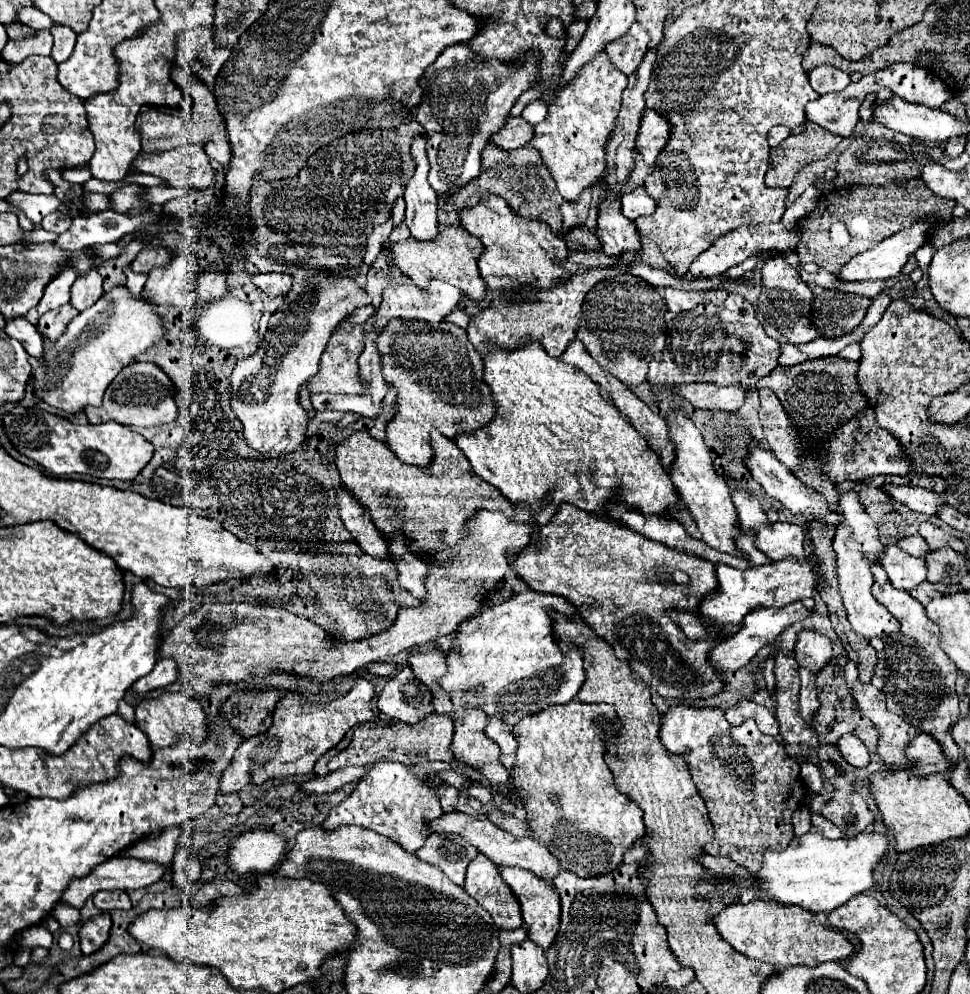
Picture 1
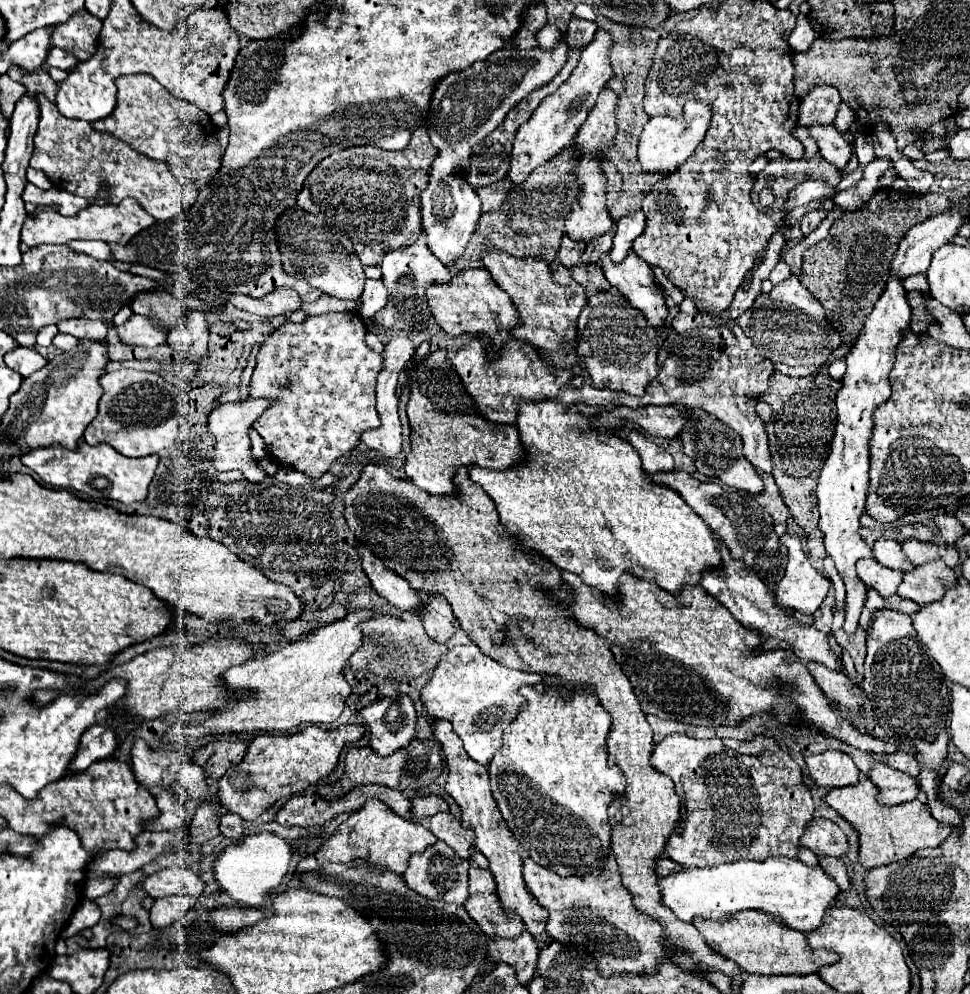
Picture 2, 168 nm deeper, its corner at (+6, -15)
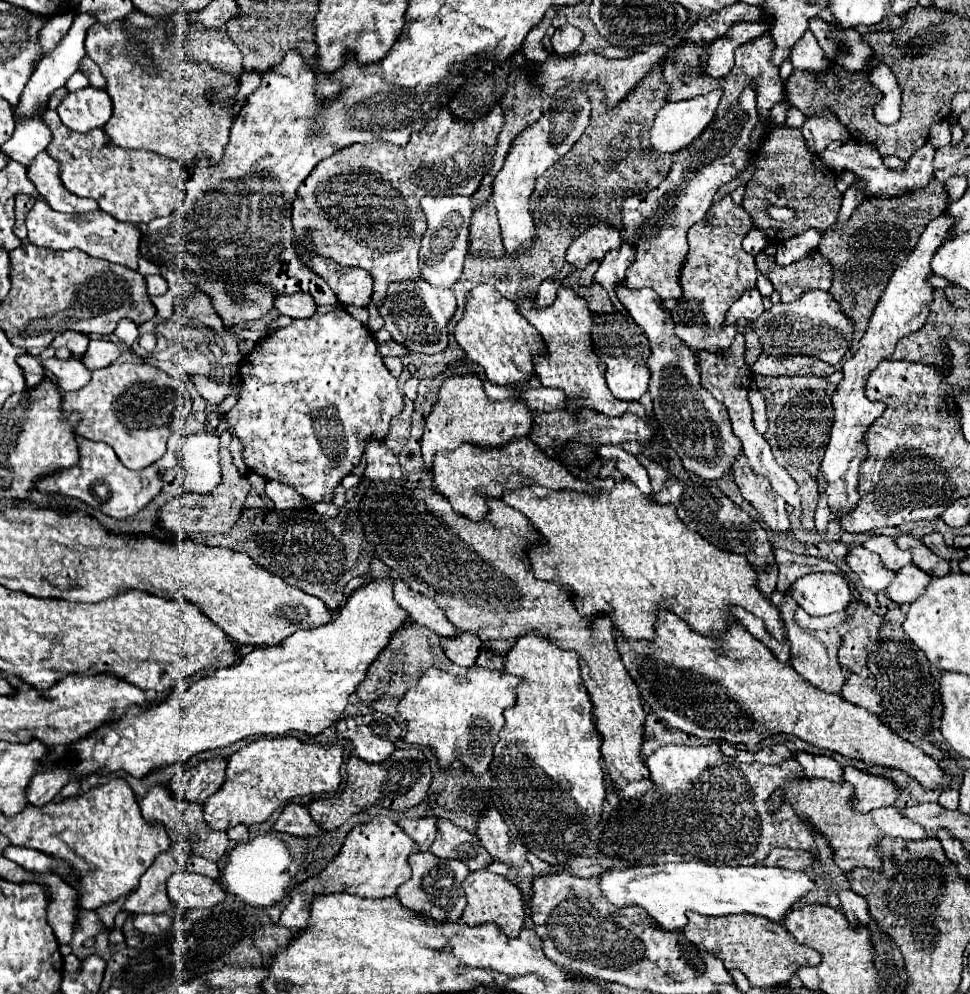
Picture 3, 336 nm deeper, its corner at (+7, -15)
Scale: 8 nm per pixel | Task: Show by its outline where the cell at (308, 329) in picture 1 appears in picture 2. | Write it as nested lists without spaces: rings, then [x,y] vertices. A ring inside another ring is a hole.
[[[248,396],[246,400],[238,400],[238,402],[226,402],[220,404],[212,416],[210,416],[210,432],[214,434],[214,450],[210,452],[212,464],[218,472],[227,472],[231,470],[240,470],[245,478],[254,483],[258,483],[267,477],[266,472],[259,466],[258,460],[254,459],[252,454],[252,444],[250,444],[250,436],[248,430],[252,428],[252,424],[262,416],[262,412],[266,408],[270,408],[274,400],[272,398],[252,398]]]

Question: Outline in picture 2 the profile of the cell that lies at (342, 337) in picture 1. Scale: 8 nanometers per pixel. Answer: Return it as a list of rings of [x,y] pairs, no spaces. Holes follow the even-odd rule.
[[[330,312],[322,316],[306,316],[306,320],[300,324],[286,322],[278,326],[260,346],[260,352],[256,356],[256,368],[250,380],[250,394],[270,396],[274,398],[274,404],[254,422],[254,430],[264,438],[268,454],[278,466],[296,468],[312,478],[318,478],[328,472],[328,466],[336,458],[356,448],[364,430],[378,428],[380,416],[376,412],[374,386],[376,376],[382,368],[382,356],[368,348],[364,336],[366,326],[358,314]]]

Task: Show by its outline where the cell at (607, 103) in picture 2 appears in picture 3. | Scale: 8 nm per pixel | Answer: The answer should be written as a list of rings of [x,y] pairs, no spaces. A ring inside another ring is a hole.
[[[595,224],[583,236],[573,240],[567,252],[567,262],[573,264],[577,270],[583,270],[593,260],[601,262],[609,250],[619,248],[621,248],[619,230],[607,224]]]

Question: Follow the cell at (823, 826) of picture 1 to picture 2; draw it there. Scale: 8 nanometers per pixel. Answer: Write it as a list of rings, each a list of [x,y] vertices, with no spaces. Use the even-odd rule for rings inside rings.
[[[818,854],[816,856],[818,862],[822,864],[822,868],[826,868],[826,872],[830,872],[830,876],[834,876],[838,882],[840,882],[840,888],[842,890],[850,890],[850,882],[848,882],[848,872],[846,872],[846,866],[840,858],[832,858],[832,856],[824,856],[824,854]]]

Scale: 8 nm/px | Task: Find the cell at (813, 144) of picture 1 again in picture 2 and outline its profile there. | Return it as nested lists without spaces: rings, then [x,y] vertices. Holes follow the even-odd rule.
[[[778,158],[778,160],[772,160],[756,178],[756,184],[752,188],[752,200],[754,204],[758,204],[758,194],[768,188],[772,190],[772,194],[776,196],[774,198],[774,208],[782,208],[786,198],[788,198],[788,192],[798,184],[798,182],[804,182],[804,180],[828,180],[828,182],[834,182],[834,176],[836,178],[842,178],[838,174],[838,170],[832,170],[834,164],[826,162],[824,158],[798,158],[798,160],[792,160],[792,158]]]

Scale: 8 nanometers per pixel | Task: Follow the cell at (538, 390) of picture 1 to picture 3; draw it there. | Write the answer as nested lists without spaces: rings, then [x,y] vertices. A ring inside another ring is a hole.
[[[571,444],[569,448],[563,448],[559,456],[571,464],[587,464],[593,474],[613,476],[613,492],[585,496],[529,486],[515,492],[505,492],[503,502],[523,512],[547,540],[545,548],[533,548],[533,552],[529,552],[535,576],[539,580],[555,582],[565,588],[577,610],[585,614],[589,622],[593,622],[593,618],[599,614],[607,614],[613,622],[613,628],[617,628],[625,640],[655,640],[657,612],[659,608],[665,608],[685,620],[693,632],[717,640],[729,630],[729,624],[737,622],[737,616],[731,612],[731,608],[741,606],[763,620],[765,630],[775,640],[787,642],[787,632],[779,608],[773,606],[761,592],[757,592],[757,574],[749,566],[745,556],[721,552],[719,548],[713,548],[713,544],[709,544],[705,538],[689,532],[685,524],[681,524],[673,504],[651,502],[645,494],[637,492],[637,486],[621,480],[621,474],[613,468],[613,464],[601,464],[591,446]]]

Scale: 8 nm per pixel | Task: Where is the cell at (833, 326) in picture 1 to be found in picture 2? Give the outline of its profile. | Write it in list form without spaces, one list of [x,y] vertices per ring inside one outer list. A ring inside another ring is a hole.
[[[884,188],[872,194],[872,198],[858,210],[846,210],[830,228],[832,238],[840,240],[840,248],[832,248],[830,240],[820,240],[810,246],[802,258],[802,274],[798,280],[818,296],[824,306],[826,320],[838,330],[842,342],[852,342],[862,330],[866,312],[874,308],[874,302],[886,288],[888,266],[898,248],[900,238],[922,220],[950,208],[944,194],[914,194]]]

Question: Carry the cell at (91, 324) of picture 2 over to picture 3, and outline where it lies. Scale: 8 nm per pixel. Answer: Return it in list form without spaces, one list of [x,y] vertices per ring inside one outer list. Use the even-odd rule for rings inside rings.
[[[63,332],[61,336],[57,336],[51,346],[57,350],[61,346],[65,346],[73,356],[81,356],[81,352],[85,352],[89,344],[89,338],[87,336],[81,336],[79,332]]]

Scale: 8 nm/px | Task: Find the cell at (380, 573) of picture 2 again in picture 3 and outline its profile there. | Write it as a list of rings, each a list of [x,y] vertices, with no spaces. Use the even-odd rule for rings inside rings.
[[[401,580],[395,582],[395,596],[397,596],[397,602],[401,604],[401,608],[411,614],[415,624],[427,626],[429,630],[433,630],[435,634],[439,634],[443,638],[453,638],[459,634],[459,630],[449,622],[445,612],[433,600],[413,592],[405,582],[401,582]]]

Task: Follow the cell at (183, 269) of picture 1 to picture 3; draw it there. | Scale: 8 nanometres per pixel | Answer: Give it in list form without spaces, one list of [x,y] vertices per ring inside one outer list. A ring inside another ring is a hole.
[[[91,340],[85,354],[79,356],[79,360],[89,368],[89,370],[99,370],[109,366],[117,356],[121,354],[121,346],[117,342],[109,340]]]

